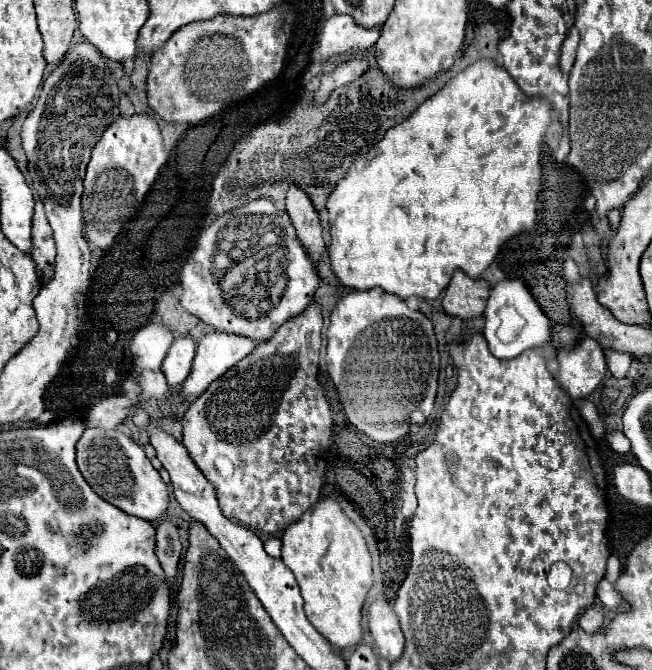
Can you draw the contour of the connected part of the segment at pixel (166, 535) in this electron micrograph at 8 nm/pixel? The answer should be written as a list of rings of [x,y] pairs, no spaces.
[[[162,520],[156,526],[156,556],[164,570],[166,580],[172,580],[178,572],[178,562],[182,554],[182,544],[178,538],[178,528],[170,520]]]

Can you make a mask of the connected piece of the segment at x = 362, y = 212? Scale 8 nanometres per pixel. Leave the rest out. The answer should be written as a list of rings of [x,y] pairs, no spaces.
[[[478,60],[466,70],[458,72],[446,86],[436,92],[432,98],[428,98],[410,118],[396,124],[386,132],[386,136],[372,148],[368,156],[358,158],[348,174],[336,184],[336,188],[330,192],[326,208],[330,216],[330,246],[328,256],[332,262],[332,272],[336,274],[338,282],[344,288],[350,290],[370,290],[380,286],[384,292],[394,294],[402,300],[410,296],[418,296],[424,300],[436,300],[440,292],[448,286],[452,274],[456,270],[462,270],[466,276],[477,279],[494,262],[500,248],[514,236],[532,232],[532,228],[538,226],[538,192],[542,188],[542,166],[540,166],[540,154],[544,144],[544,134],[550,124],[550,104],[546,104],[544,98],[528,98],[520,92],[520,88],[514,84],[510,74],[494,64],[492,60]]]

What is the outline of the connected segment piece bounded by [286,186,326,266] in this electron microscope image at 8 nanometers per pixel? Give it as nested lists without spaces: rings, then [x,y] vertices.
[[[296,186],[288,188],[286,212],[292,220],[292,226],[296,228],[296,236],[302,242],[306,254],[310,256],[312,264],[318,266],[322,260],[322,254],[326,252],[326,244],[322,238],[322,226],[320,226],[318,214],[312,208],[312,202],[302,188],[296,188]]]

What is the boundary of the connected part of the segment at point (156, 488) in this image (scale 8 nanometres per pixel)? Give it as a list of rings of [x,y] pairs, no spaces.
[[[86,428],[76,442],[76,464],[90,488],[112,506],[126,514],[158,522],[168,508],[168,486],[146,458],[142,446],[120,430]]]

